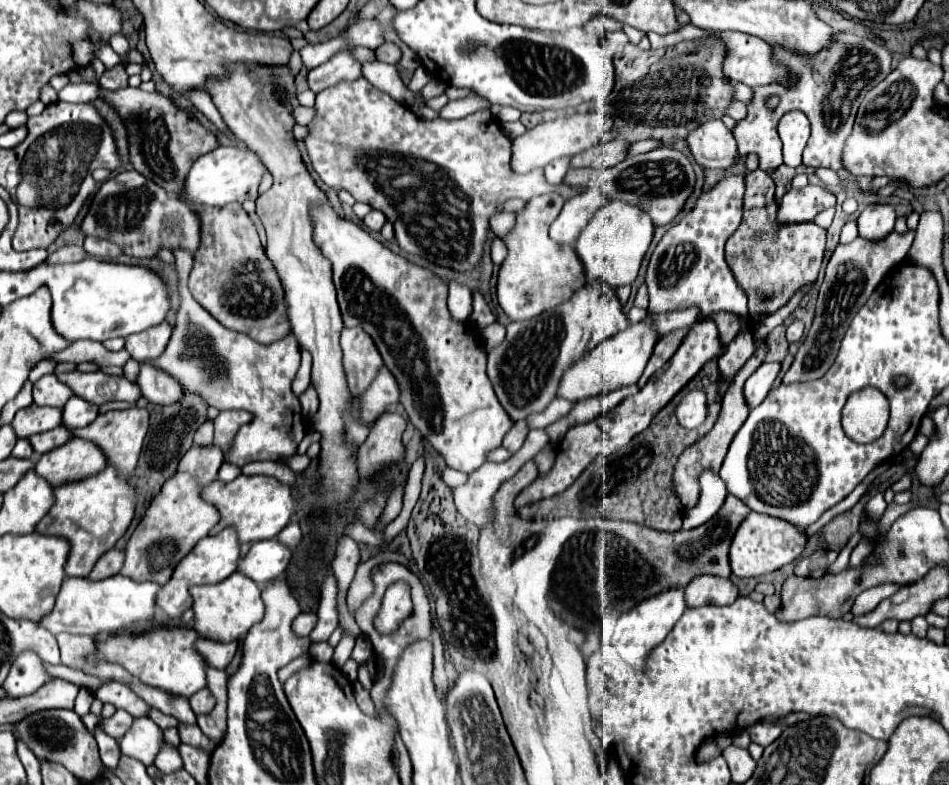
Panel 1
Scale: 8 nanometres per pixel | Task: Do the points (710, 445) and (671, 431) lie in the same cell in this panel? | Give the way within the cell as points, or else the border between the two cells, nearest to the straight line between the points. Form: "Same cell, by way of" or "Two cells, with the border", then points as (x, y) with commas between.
Two cells, with the border (674, 490), (672, 473), (679, 456), (687, 448), (693, 447), (693, 444), (701, 441), (705, 434), (711, 431), (721, 411), (722, 397)

